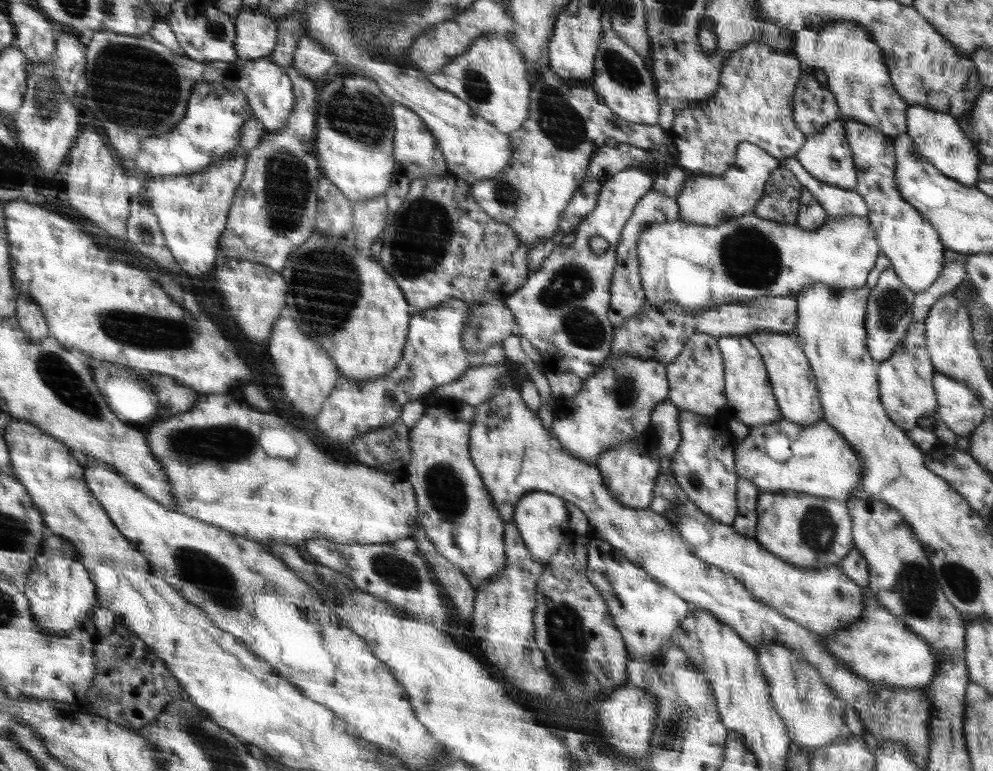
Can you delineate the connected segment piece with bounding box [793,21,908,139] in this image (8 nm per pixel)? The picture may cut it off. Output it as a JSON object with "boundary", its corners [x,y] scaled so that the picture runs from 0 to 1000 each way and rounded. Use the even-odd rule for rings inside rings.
{"boundary":[[[842,27],[834,35],[808,38],[803,40],[802,58],[799,70],[808,82],[808,88],[828,88],[834,100],[834,114],[841,122],[844,130],[846,153],[864,156],[882,166],[892,174],[896,180],[906,176],[912,169],[912,140],[913,131],[900,119],[901,112],[896,106],[896,88],[889,75],[889,62],[881,54],[878,47],[864,31],[858,27]]]}

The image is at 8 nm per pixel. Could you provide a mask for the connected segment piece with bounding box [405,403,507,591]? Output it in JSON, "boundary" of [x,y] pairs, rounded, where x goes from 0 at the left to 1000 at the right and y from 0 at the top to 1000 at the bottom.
{"boundary":[[[451,523],[443,529],[429,532],[413,558],[414,599],[408,615],[417,632],[421,652],[421,674],[435,702],[439,715],[469,743],[477,767],[483,759],[499,751],[510,729],[510,699],[507,672],[503,671],[496,645],[488,633],[481,608],[473,593],[473,560],[478,546],[479,529],[471,523]]]}

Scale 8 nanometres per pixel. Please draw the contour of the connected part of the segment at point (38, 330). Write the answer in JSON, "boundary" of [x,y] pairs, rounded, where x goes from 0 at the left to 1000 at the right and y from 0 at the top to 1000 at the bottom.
{"boundary":[[[19,380],[17,411],[32,440],[40,441],[50,435],[50,422],[44,409],[44,401],[32,383]]]}

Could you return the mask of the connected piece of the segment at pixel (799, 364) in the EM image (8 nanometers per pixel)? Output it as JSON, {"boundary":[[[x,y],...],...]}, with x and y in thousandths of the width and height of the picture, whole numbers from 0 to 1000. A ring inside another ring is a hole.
{"boundary":[[[765,429],[752,436],[764,453],[775,486],[777,506],[784,523],[789,542],[803,550],[818,551],[830,545],[829,523],[825,516],[825,502],[820,480],[814,470],[808,446],[800,435]]]}

